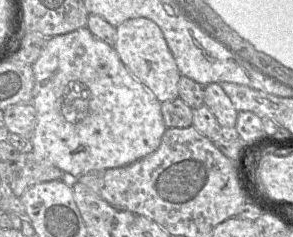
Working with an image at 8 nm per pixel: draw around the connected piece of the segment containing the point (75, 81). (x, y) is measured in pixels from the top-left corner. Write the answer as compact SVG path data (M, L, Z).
M87 27L48 39L32 68L36 127L28 149L61 169L69 176L69 181L78 181L78 177L90 171L128 165L159 147L167 128L161 111L162 102L133 77L114 47L97 39Z

